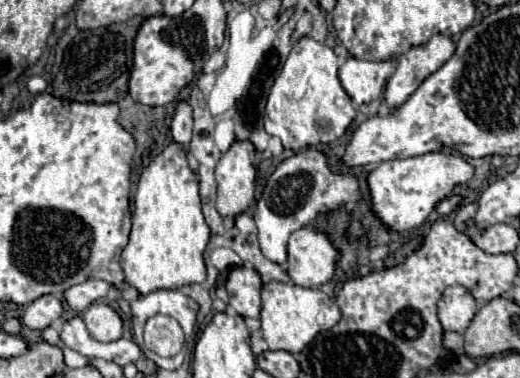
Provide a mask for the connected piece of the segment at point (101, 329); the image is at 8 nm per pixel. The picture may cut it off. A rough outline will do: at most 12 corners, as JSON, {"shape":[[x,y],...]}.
{"shape":[[92,303],[84,323],[98,341],[122,337],[122,319],[106,303]]}

